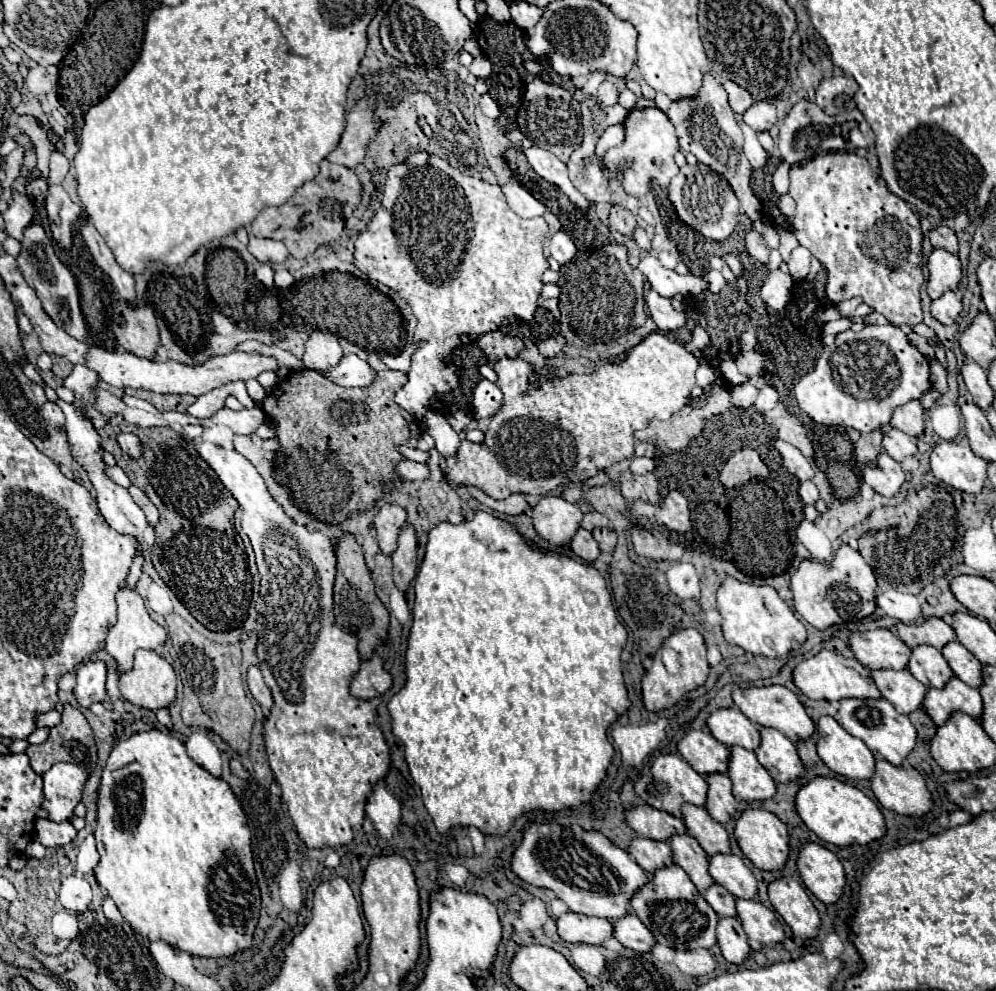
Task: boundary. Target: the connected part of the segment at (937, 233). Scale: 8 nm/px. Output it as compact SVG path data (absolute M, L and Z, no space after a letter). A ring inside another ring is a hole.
M939 224L933 230L929 230L927 236L929 236L933 246L941 246L941 248L949 250L951 254L957 254L957 236L955 236L955 232L949 226Z

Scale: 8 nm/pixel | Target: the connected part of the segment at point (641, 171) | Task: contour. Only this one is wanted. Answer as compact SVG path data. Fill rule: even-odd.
M643 108L643 110L633 110L629 112L627 120L625 120L625 132L627 132L627 138L623 142L623 146L617 146L613 150L609 150L605 154L605 162L607 162L607 168L613 170L617 168L623 160L631 158L633 164L623 172L621 178L613 176L611 172L603 170L603 174L609 178L609 180L619 180L625 190L633 196L643 196L647 192L647 184L649 182L655 182L659 184L661 188L667 188L671 178L679 172L677 164L673 162L673 154L677 152L679 144L677 144L677 136L675 136L675 128L673 124L669 122L669 118L659 110L659 108Z

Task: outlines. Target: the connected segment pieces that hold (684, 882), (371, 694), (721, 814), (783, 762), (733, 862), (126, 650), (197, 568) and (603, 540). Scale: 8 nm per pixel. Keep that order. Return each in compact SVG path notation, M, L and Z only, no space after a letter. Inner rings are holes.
M677 864L663 866L653 872L653 878L637 890L631 898L631 908L637 918L651 930L655 942L669 948L687 950L687 948L711 948L715 944L715 926L717 914L697 892L685 870Z
M375 652L369 660L361 662L361 668L351 682L351 694L365 700L377 698L391 688L391 682L391 674L385 670L381 656Z
M713 772L713 774L705 774L707 780L707 802L705 802L705 810L709 812L709 816L721 824L729 822L731 816L735 814L735 798L731 792L731 780L725 774Z
M761 728L761 742L755 750L759 764L771 774L775 782L795 780L805 774L795 744L775 728Z
M715 854L709 856L711 878L729 890L735 898L755 898L757 884L753 872L735 854Z
M129 586L119 588L119 592L117 592L117 606L119 606L119 608L117 608L117 622L115 622L115 626L113 626L113 628L109 630L109 634L107 634L105 650L117 660L119 670L121 670L121 672L127 672L127 670L131 670L131 666L133 666L133 654L135 654L135 650L137 650L137 648L157 650L159 646L165 644L165 640L167 640L167 630L165 630L161 624L157 624L157 622L149 616L149 612L147 612L147 608L145 608L145 602L143 602L143 598L137 594L135 588L129 588Z
M113 416L105 428L101 430L105 438L105 450L109 450L117 466L123 468L123 472L129 476L131 484L141 488L149 500L159 510L159 522L155 526L155 544L151 550L151 562L159 576L165 580L165 584L177 594L177 598L189 608L189 612L205 624L209 630L231 630L241 626L241 622L247 616L249 600L251 600L251 574L247 570L247 554L241 536L237 534L233 526L233 514L237 510L237 500L225 486L221 486L221 480L217 478L215 470L197 454L195 446L191 442L185 442L181 434L177 434L171 428L133 428L133 432L141 438L145 450L139 460L129 458L125 452L121 452L115 436L119 432L125 432L127 424L123 416Z
M597 528L597 530L593 530L593 536L595 536L595 540L599 542L601 552L613 552L613 548L615 548L615 544L617 544L617 532L615 532L615 530Z

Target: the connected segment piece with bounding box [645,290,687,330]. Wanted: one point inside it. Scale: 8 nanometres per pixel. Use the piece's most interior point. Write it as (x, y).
(666, 317)

